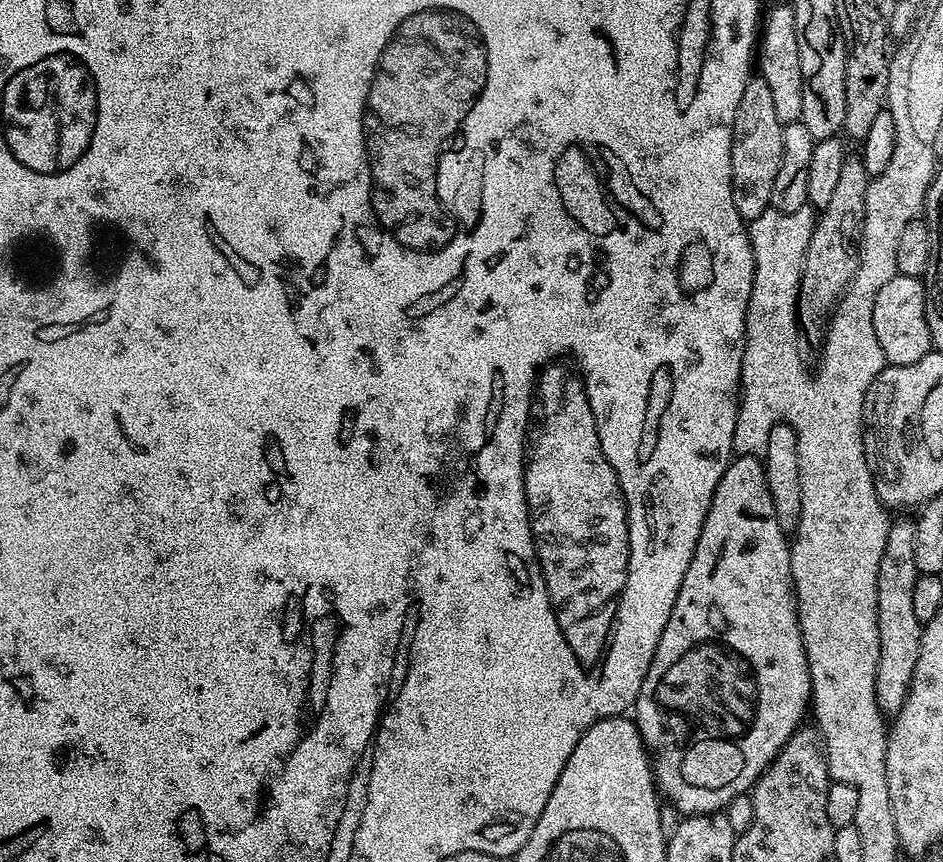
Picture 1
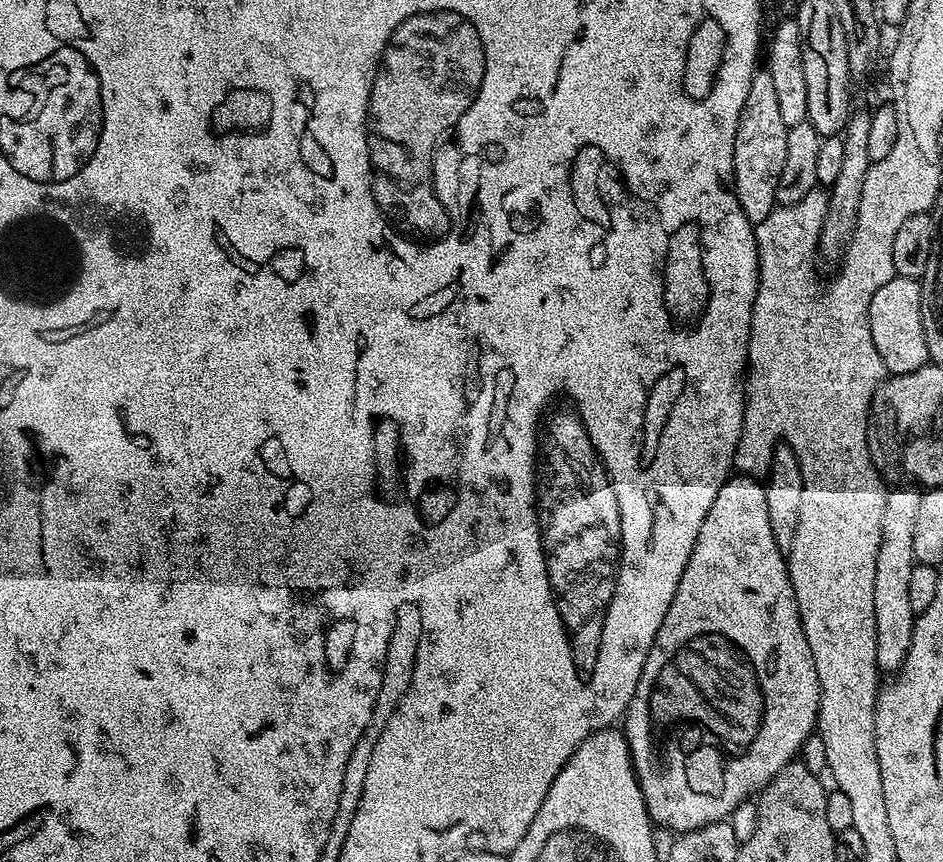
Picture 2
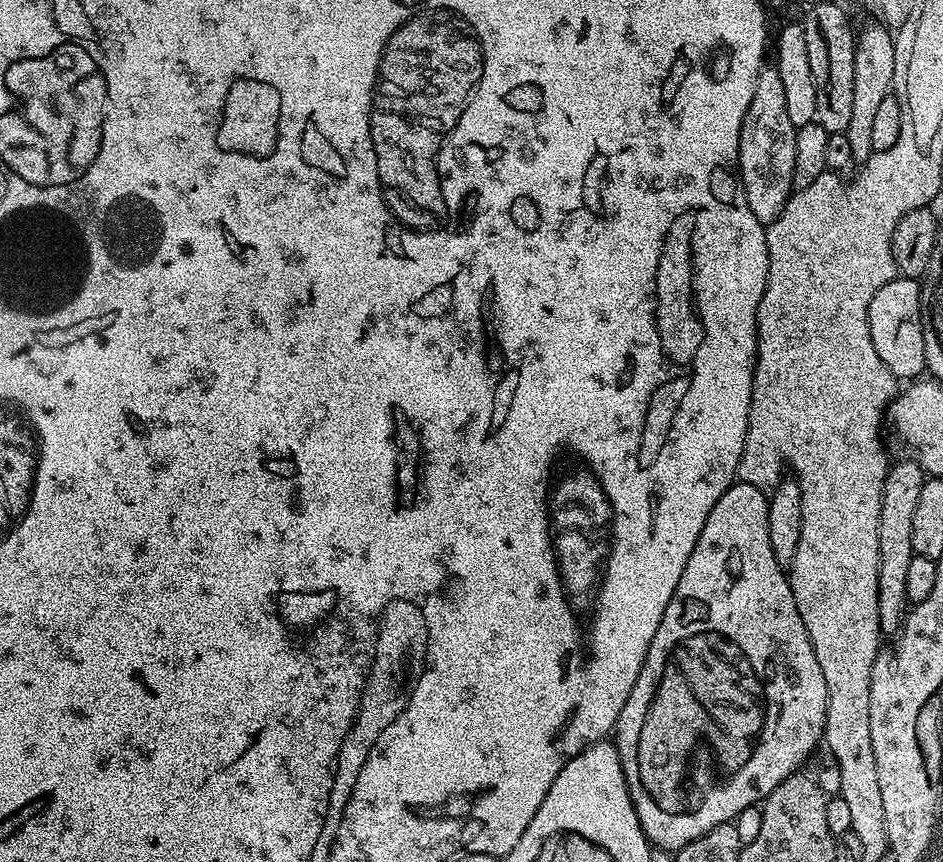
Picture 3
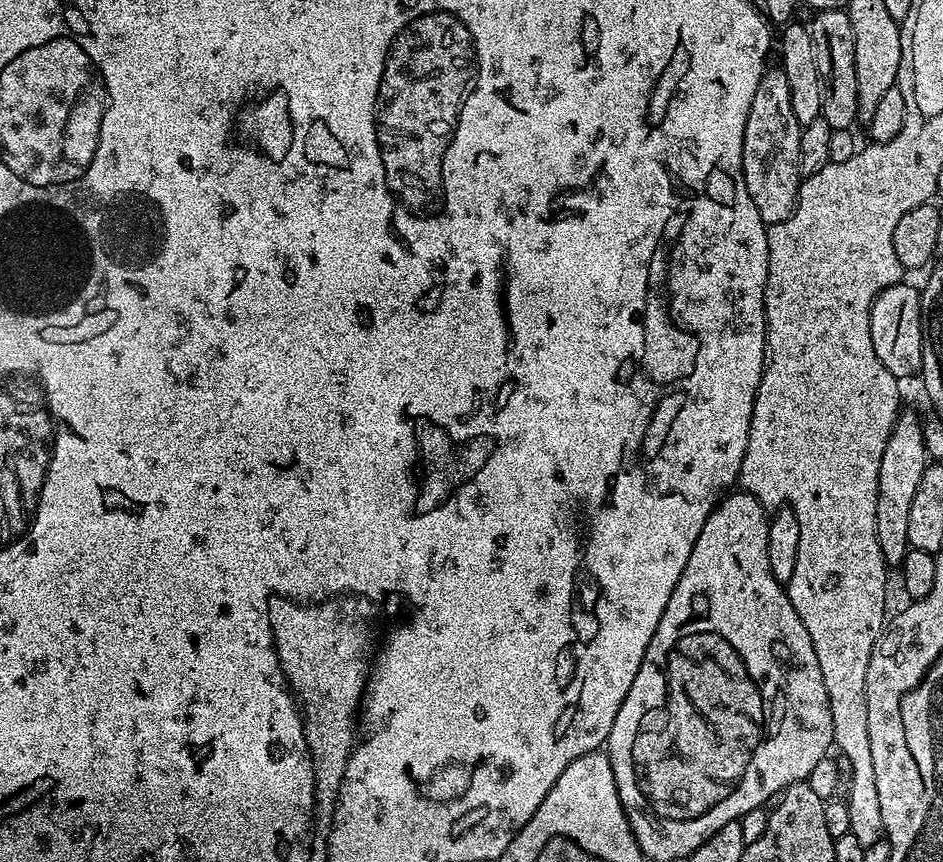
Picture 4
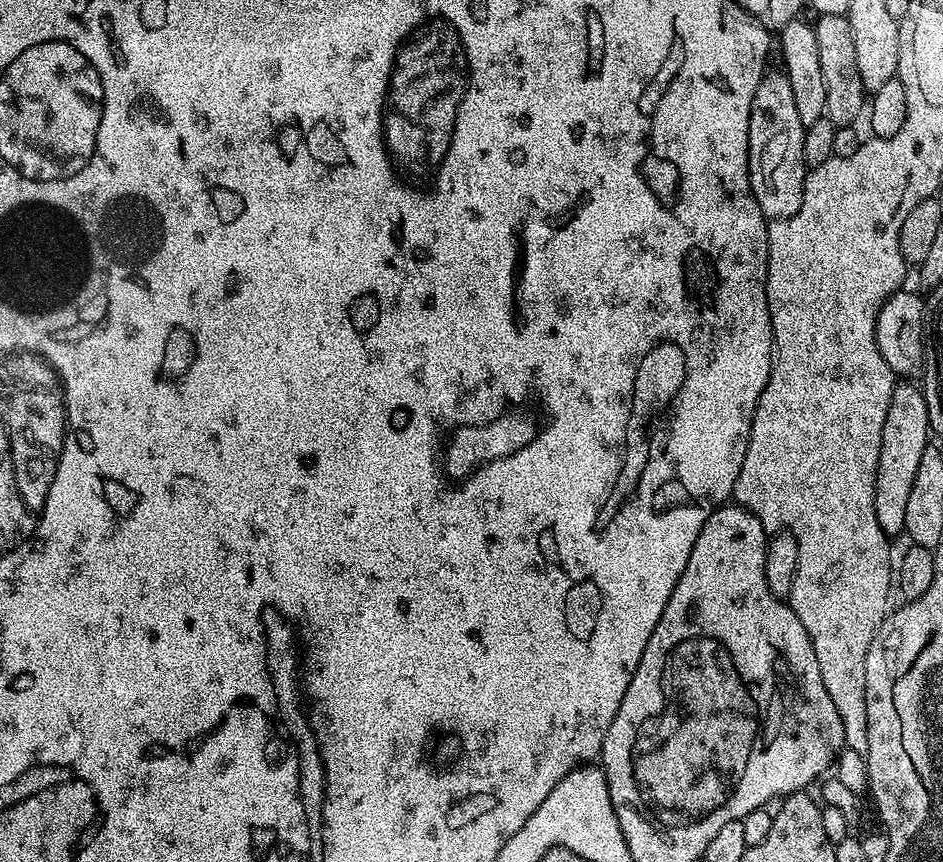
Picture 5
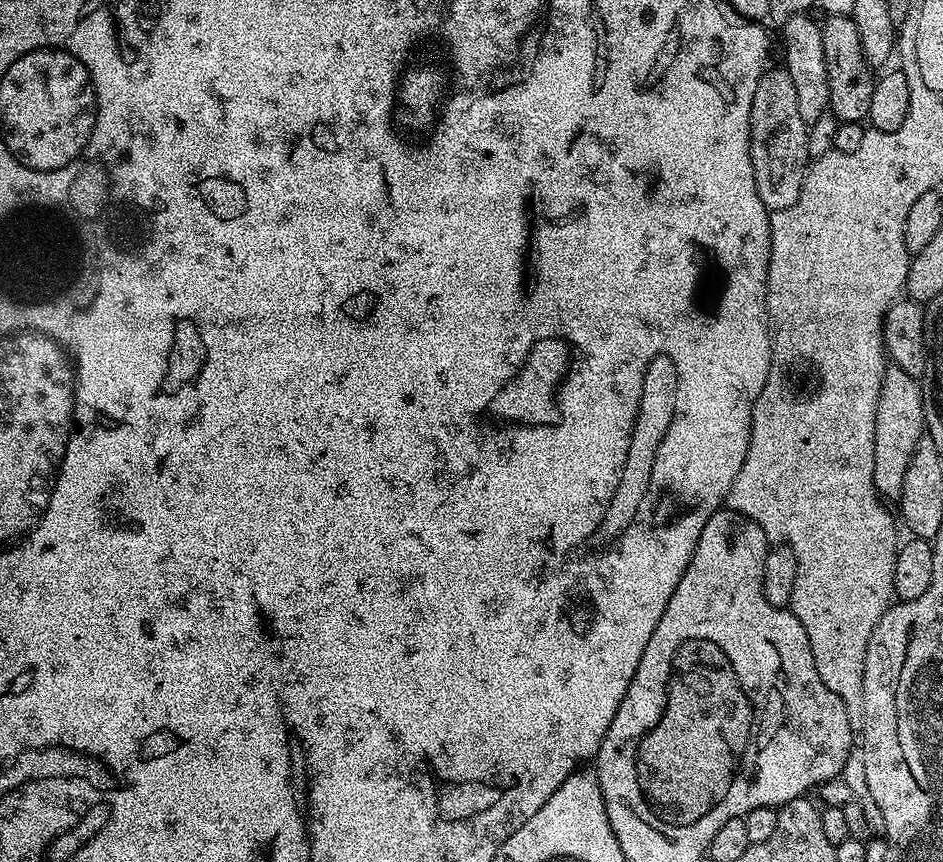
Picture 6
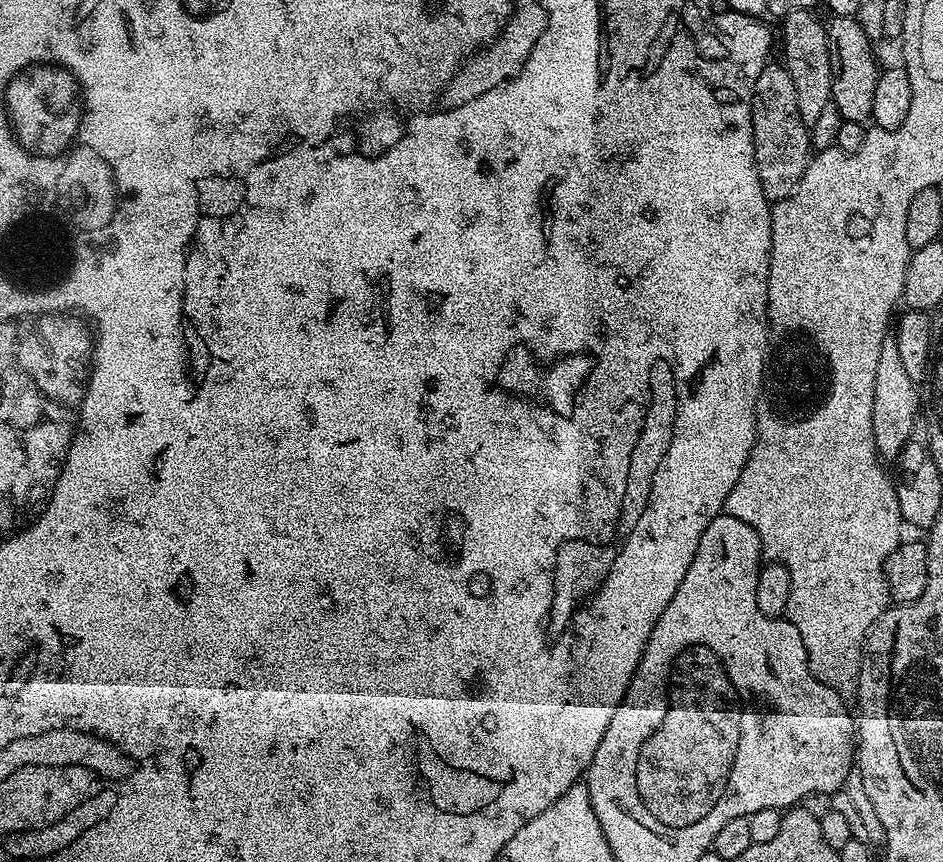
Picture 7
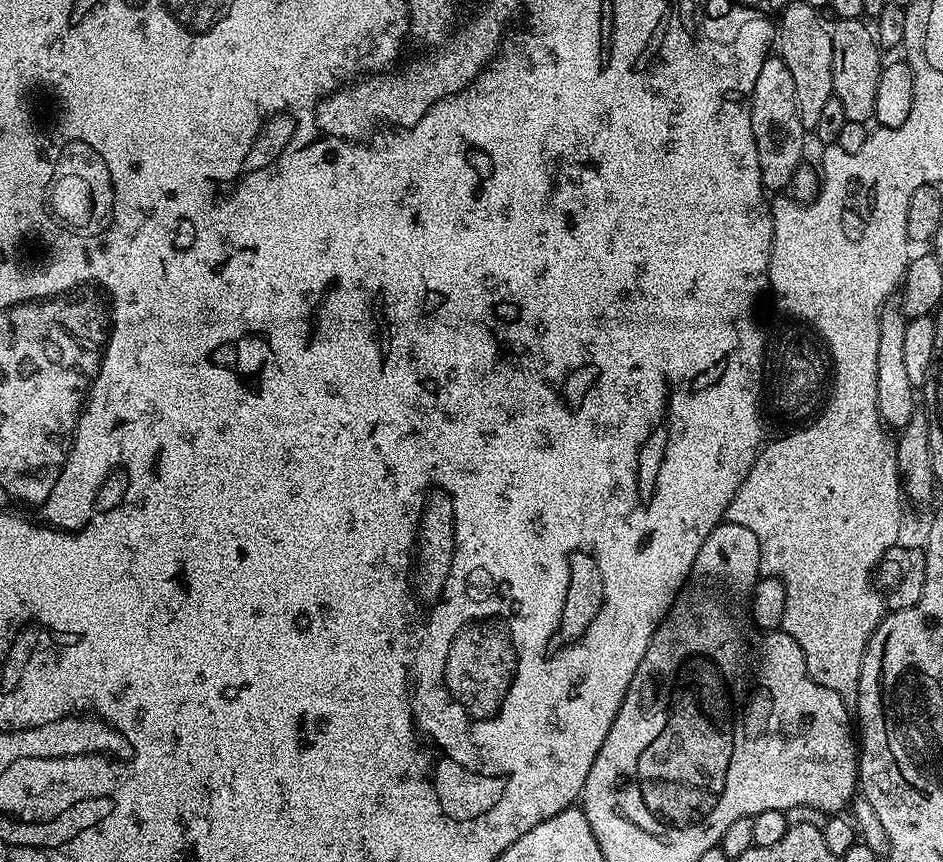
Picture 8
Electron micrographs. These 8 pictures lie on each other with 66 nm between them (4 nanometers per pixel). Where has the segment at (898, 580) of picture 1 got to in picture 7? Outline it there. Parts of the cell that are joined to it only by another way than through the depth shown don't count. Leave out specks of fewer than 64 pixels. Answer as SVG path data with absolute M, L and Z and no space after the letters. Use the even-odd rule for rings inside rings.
M889 334L882 342L882 355L878 357L878 374L874 374L874 442L881 461L899 461L902 446L910 438L918 422L916 415L922 412L922 392L918 381L906 374L902 357L898 355L898 342L895 335Z

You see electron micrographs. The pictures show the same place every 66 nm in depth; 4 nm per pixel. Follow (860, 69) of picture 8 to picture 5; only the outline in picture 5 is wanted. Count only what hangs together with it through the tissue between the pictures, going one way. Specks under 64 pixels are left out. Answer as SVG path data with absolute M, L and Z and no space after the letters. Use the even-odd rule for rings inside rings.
M838 14L817 15L814 20L818 38L818 59L822 62L822 78L826 82L826 106L824 114L837 128L855 125L856 119L866 112L866 93L862 86L862 74L858 74L858 61L854 50L854 37L847 16Z

